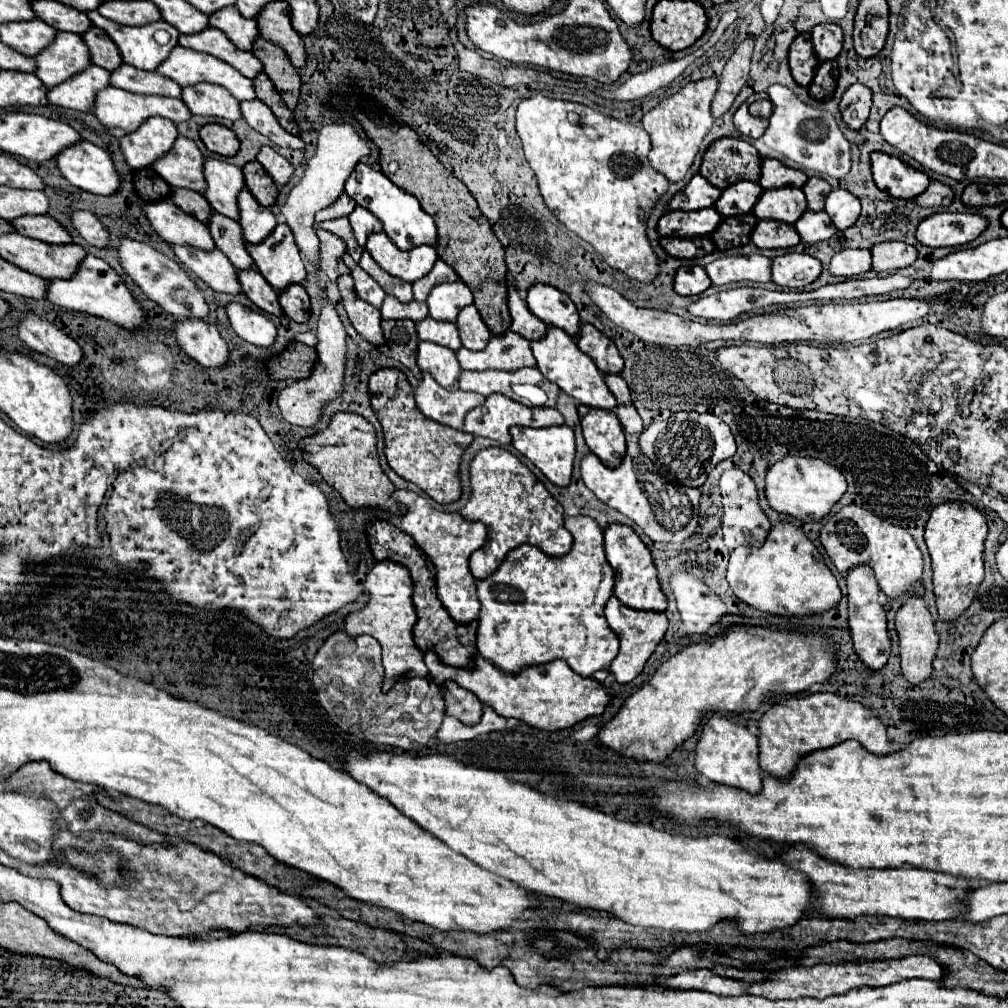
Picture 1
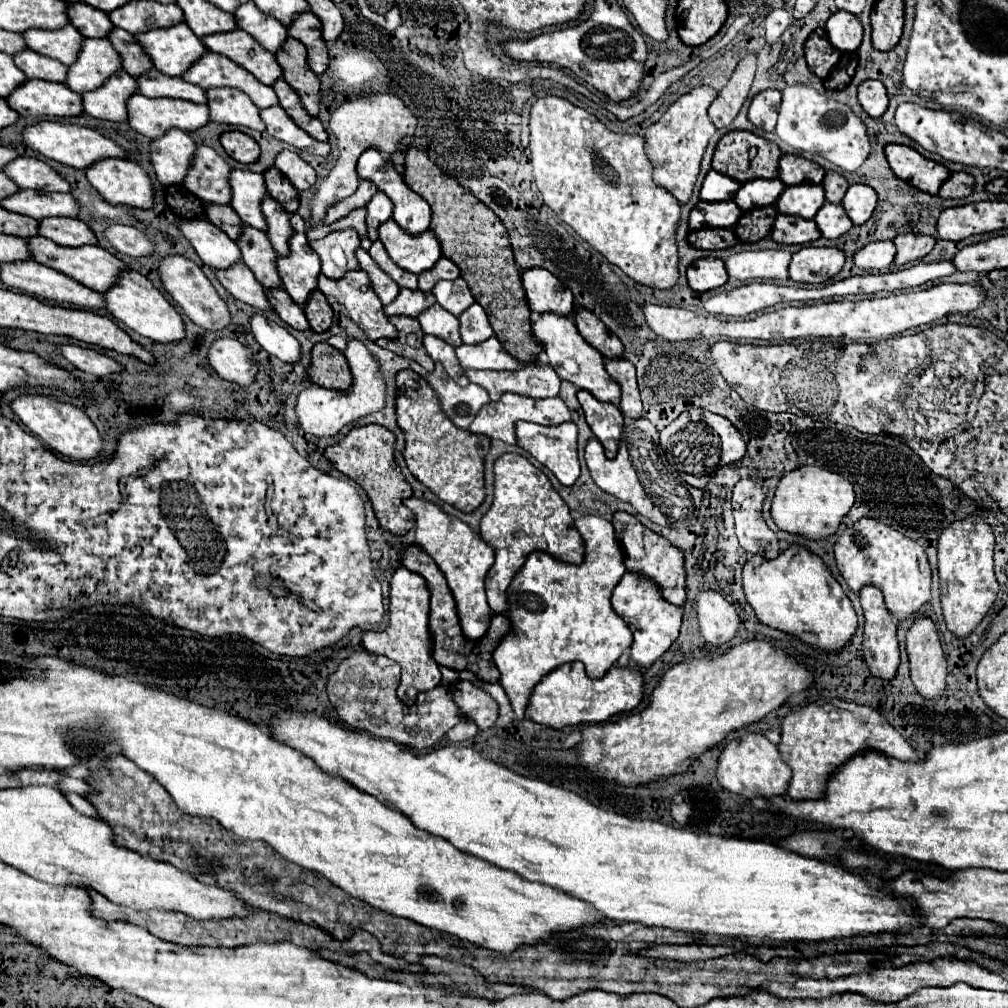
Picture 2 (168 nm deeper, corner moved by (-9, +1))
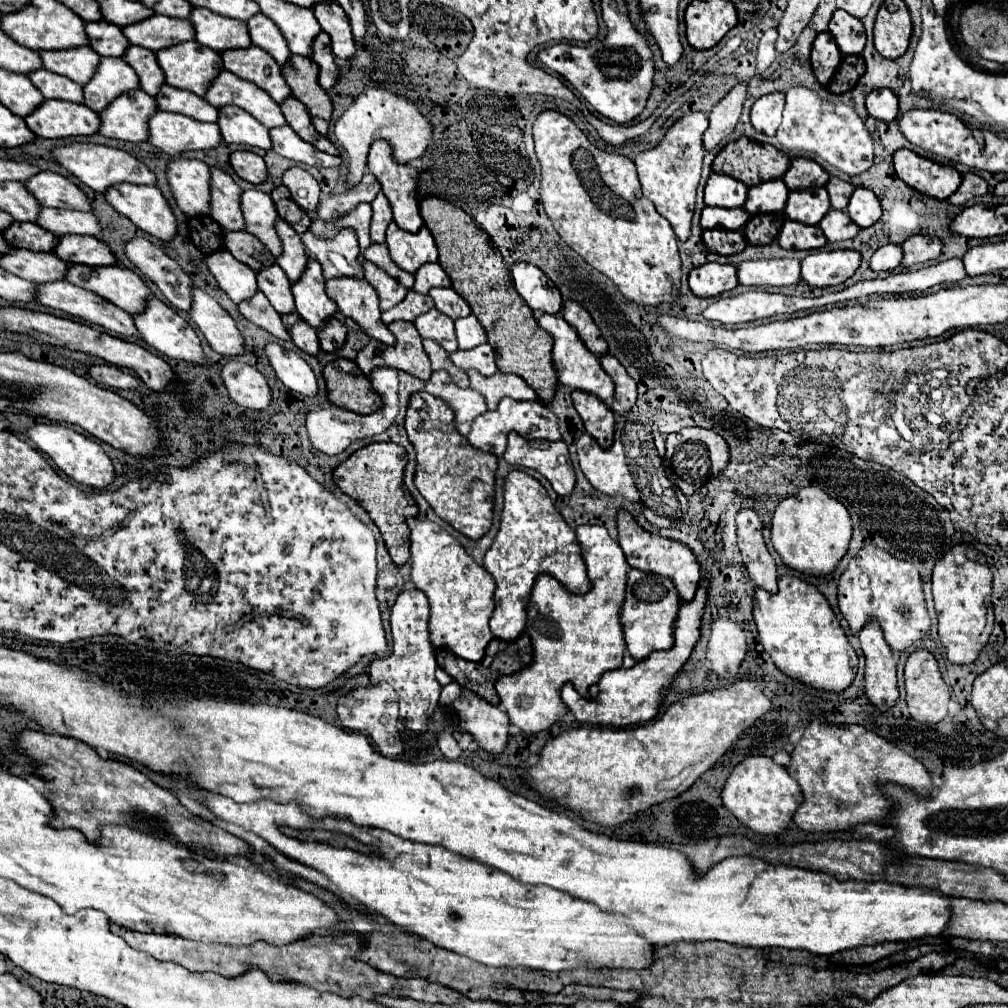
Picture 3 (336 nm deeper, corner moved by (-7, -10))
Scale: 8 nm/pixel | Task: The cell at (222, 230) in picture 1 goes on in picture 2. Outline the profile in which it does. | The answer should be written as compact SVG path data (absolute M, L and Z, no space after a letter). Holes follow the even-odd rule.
M244 226L236 244L242 252L242 262L252 270L252 274L264 288L276 288L282 284L274 262L276 252L262 230Z

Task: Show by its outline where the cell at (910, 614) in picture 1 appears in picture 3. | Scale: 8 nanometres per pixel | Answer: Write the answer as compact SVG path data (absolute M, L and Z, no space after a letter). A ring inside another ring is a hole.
M916 651L904 667L906 703L914 721L940 723L948 711L950 691L930 651Z

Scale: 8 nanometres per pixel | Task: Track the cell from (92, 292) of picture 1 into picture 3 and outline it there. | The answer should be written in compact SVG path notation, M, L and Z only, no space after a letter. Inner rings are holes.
M152 295L152 299L148 301L144 313L134 315L136 327L140 331L140 337L154 347L156 351L160 351L162 355L170 357L170 359L180 359L180 361L188 361L188 363L196 363L196 365L206 365L204 359L204 351L200 345L200 337L196 335L196 331L188 325L186 319L182 319L174 309L170 309L166 303L162 303L160 299L156 299Z

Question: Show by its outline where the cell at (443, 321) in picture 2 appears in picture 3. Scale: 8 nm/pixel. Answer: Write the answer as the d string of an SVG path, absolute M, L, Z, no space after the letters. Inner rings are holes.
M430 309L428 313L420 315L416 321L414 321L418 333L422 335L422 339L432 339L436 343L440 343L448 353L456 351L458 349L458 343L456 343L456 333L454 333L454 321L440 313L438 309Z

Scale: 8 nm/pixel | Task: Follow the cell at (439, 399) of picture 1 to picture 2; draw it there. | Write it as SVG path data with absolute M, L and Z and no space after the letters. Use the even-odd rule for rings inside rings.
M436 362L434 372L428 374L428 384L434 388L440 406L448 420L452 420L458 428L468 428L472 420L476 418L478 410L490 402L488 392L480 388L478 384L468 384L466 388L460 388L442 368L440 362Z

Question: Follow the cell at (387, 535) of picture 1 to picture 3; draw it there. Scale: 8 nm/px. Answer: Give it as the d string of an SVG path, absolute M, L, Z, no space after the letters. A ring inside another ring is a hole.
M522 633L516 641L512 643L504 643L504 641L492 641L492 645L488 647L488 653L482 661L478 663L472 663L472 661L464 661L448 651L440 651L436 653L436 659L438 659L438 665L450 675L454 677L454 681L474 693L478 693L480 697L484 697L488 703L492 705L498 705L498 693L494 689L494 683L498 681L498 677L504 677L504 675L512 675L512 673L518 673L522 671L530 661L532 661L532 643L530 643L530 637L528 633ZM492 651L492 653L490 653Z

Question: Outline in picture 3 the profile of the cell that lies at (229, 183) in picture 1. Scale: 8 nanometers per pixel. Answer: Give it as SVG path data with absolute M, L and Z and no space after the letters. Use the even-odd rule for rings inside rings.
M244 191L242 193L242 211L246 219L246 231L256 235L274 257L280 257L280 237L276 235L278 211L268 193L262 191Z

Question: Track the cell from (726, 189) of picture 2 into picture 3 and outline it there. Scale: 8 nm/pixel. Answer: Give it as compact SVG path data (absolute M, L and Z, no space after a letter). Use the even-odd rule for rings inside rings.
M712 173L706 183L704 203L710 207L742 207L746 201L748 187L742 181L730 179L728 175Z

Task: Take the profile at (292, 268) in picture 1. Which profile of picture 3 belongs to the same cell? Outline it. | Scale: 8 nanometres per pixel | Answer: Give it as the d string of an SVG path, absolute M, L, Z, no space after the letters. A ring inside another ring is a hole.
M310 261L302 279L292 285L296 299L296 313L316 329L322 329L324 323L338 315L336 303L326 295L322 277L322 267L318 261Z

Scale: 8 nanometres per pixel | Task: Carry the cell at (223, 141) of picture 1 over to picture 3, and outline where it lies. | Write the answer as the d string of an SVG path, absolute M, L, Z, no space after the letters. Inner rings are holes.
M236 151L236 153L232 153L230 165L232 165L232 169L236 171L238 177L242 177L244 181L254 183L254 185L262 183L268 177L264 159L260 155L256 155L256 153L252 153L252 151Z

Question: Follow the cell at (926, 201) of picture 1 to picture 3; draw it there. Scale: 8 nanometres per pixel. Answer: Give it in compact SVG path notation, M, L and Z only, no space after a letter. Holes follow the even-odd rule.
M970 171L970 173L964 175L964 181L962 181L962 185L958 187L958 191L948 197L948 203L952 203L952 205L964 205L964 203L966 203L968 199L972 199L972 197L986 195L986 191L988 191L986 179L982 179L982 177L978 177L976 173Z

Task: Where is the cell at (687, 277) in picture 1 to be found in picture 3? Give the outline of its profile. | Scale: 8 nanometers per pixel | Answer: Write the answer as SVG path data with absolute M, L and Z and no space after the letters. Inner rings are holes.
M706 263L690 273L690 289L698 297L716 297L738 285L736 265Z

